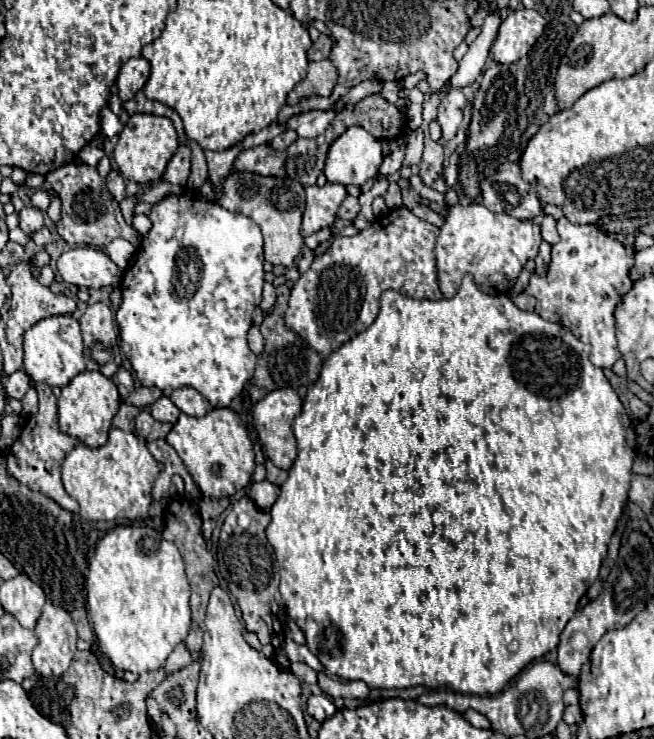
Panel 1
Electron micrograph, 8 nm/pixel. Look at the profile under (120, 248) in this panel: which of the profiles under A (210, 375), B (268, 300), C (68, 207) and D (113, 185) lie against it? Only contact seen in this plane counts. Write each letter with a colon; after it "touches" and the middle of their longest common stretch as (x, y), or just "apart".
A: touches (134, 261)
B: apart
C: touches (124, 238)
D: apart

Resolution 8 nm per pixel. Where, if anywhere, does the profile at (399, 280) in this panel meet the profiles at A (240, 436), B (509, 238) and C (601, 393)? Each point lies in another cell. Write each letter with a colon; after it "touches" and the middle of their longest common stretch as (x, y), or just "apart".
A: apart
B: touches (436, 265)
C: touches (378, 313)

